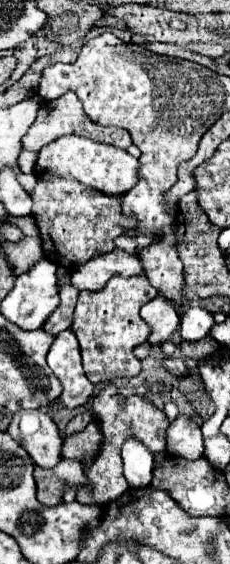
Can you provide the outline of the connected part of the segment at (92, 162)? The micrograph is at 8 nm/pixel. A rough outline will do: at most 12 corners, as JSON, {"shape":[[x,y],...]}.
{"shape":[[60,136],[38,152],[36,176],[74,178],[118,198],[140,160],[122,148]]}

